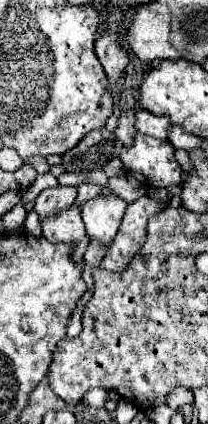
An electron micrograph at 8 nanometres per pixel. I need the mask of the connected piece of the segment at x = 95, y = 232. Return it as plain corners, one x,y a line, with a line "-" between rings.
99,195
81,205
89,239
109,245
121,225
127,203
115,195

